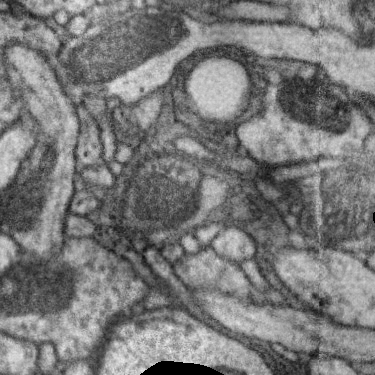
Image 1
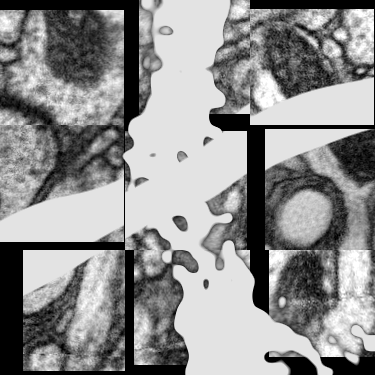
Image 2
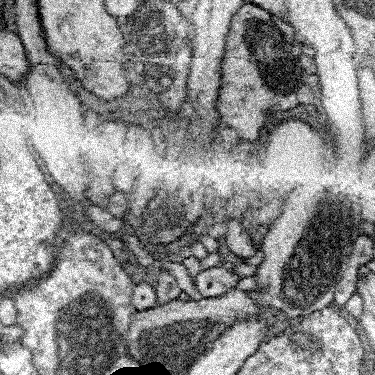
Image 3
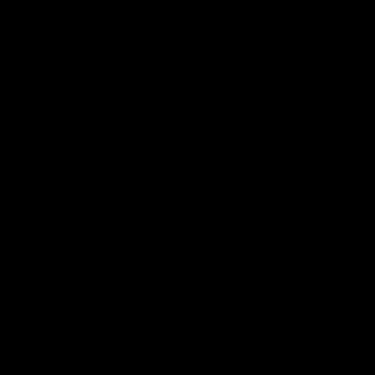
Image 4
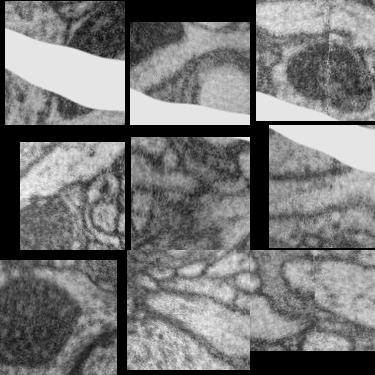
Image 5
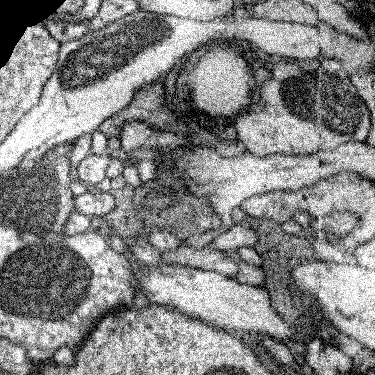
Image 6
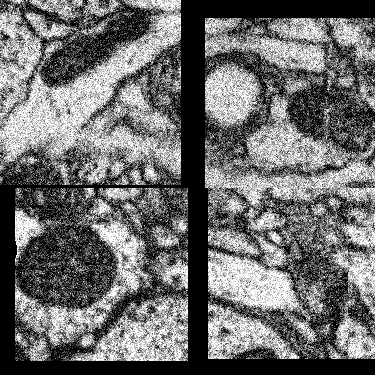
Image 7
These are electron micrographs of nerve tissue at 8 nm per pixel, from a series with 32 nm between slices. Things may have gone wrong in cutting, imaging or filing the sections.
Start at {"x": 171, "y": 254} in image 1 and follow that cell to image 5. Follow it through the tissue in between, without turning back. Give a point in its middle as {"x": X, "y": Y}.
{"x": 160, "y": 273}

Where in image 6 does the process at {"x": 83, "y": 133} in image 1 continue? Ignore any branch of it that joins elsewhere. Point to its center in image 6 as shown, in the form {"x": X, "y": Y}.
{"x": 93, "y": 170}

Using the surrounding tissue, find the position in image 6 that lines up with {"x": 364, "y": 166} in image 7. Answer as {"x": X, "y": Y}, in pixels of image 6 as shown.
{"x": 356, "y": 149}

